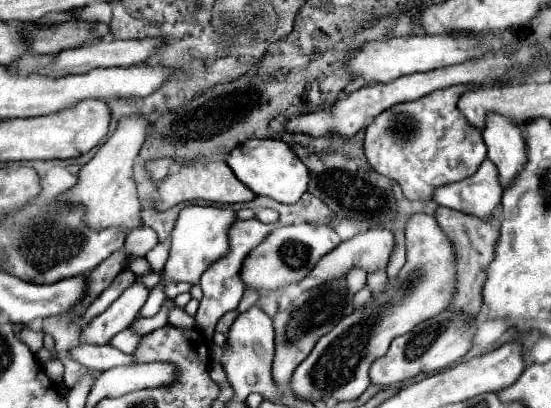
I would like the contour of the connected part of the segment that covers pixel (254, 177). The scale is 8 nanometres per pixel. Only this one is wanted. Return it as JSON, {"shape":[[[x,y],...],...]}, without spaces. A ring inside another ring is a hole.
{"shape":[[[250,139],[248,143],[244,143],[244,147],[234,149],[228,155],[226,163],[234,171],[234,175],[256,195],[266,195],[286,205],[296,203],[306,193],[310,183],[310,173],[306,165],[298,159],[296,151],[288,147],[284,141],[276,139]]]}

